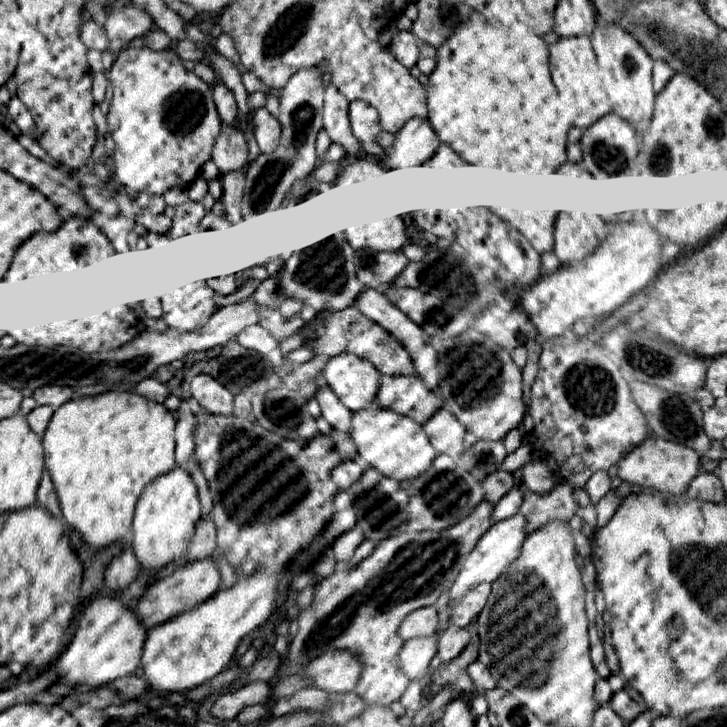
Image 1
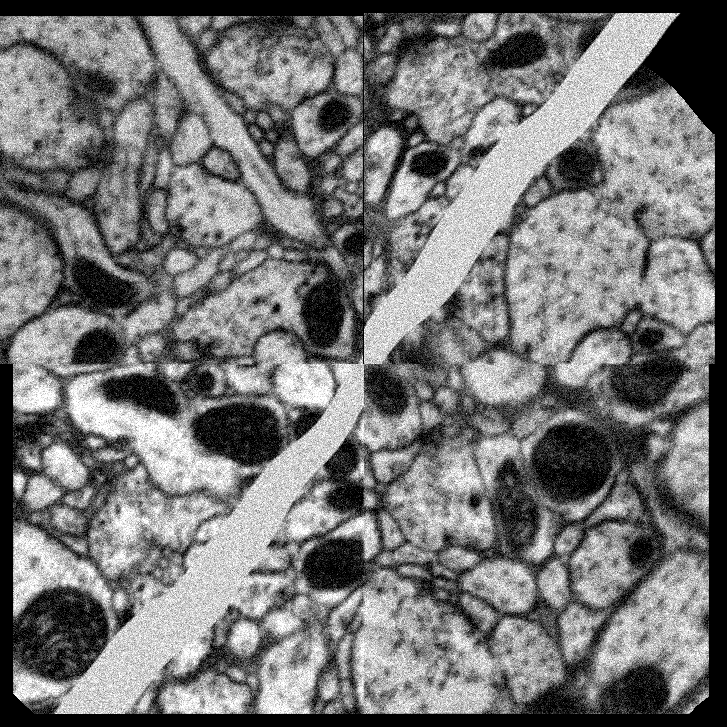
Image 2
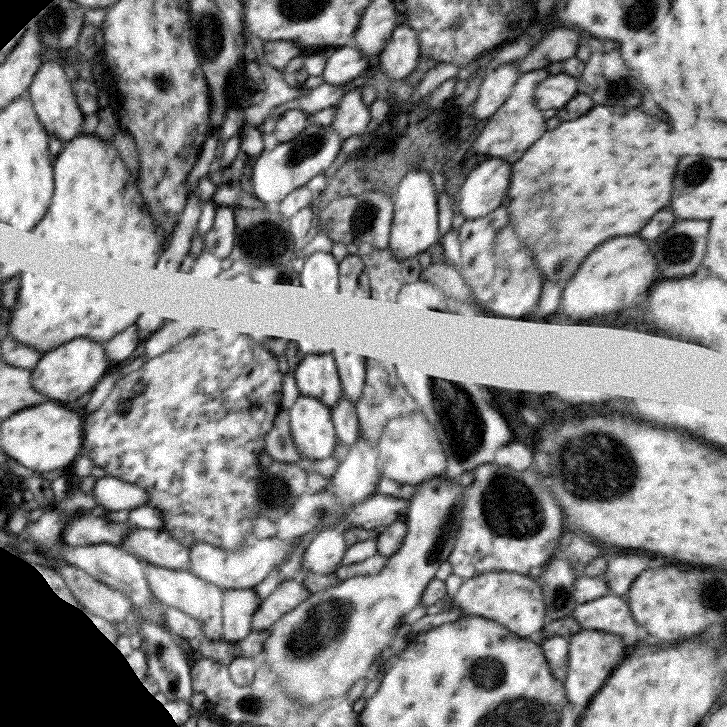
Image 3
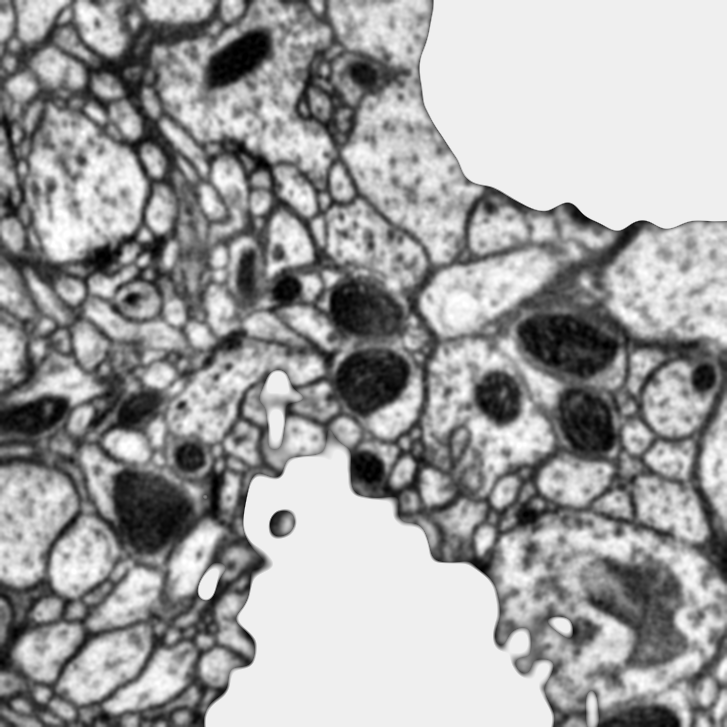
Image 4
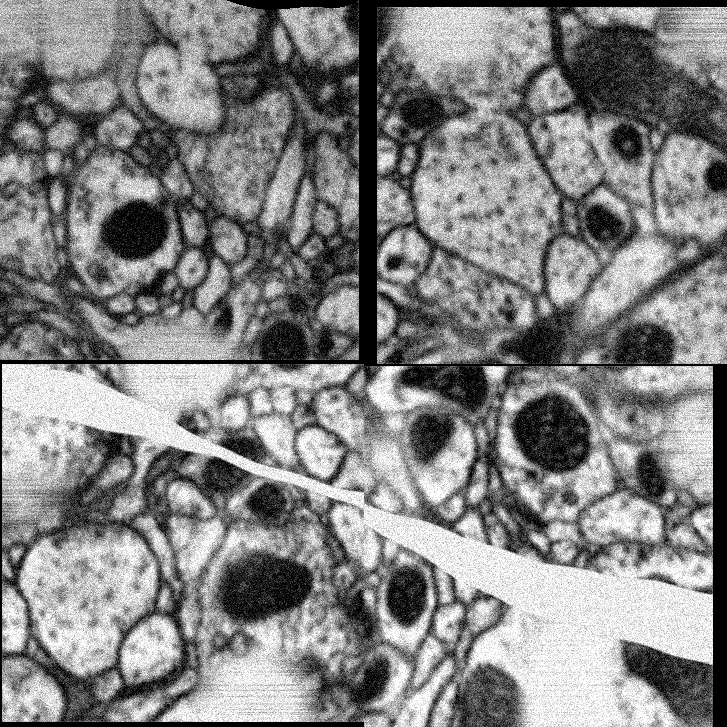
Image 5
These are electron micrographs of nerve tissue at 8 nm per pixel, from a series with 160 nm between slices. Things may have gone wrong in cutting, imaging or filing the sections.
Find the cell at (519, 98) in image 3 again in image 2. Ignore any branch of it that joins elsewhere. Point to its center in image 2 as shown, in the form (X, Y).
(450, 85)

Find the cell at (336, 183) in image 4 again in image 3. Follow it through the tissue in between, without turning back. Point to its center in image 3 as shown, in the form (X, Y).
(483, 190)

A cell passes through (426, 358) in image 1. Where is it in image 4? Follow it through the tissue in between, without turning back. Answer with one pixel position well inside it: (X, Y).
(263, 325)

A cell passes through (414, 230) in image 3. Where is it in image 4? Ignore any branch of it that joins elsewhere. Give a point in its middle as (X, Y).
(290, 245)

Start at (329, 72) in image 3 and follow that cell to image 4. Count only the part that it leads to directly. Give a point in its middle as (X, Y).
(159, 218)

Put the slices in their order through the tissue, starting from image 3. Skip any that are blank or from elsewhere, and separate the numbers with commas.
3, 5, 1, 4, 2

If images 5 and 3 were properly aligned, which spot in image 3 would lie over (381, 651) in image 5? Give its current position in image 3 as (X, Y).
(265, 521)

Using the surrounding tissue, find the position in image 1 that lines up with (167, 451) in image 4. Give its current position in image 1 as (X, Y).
(263, 412)

